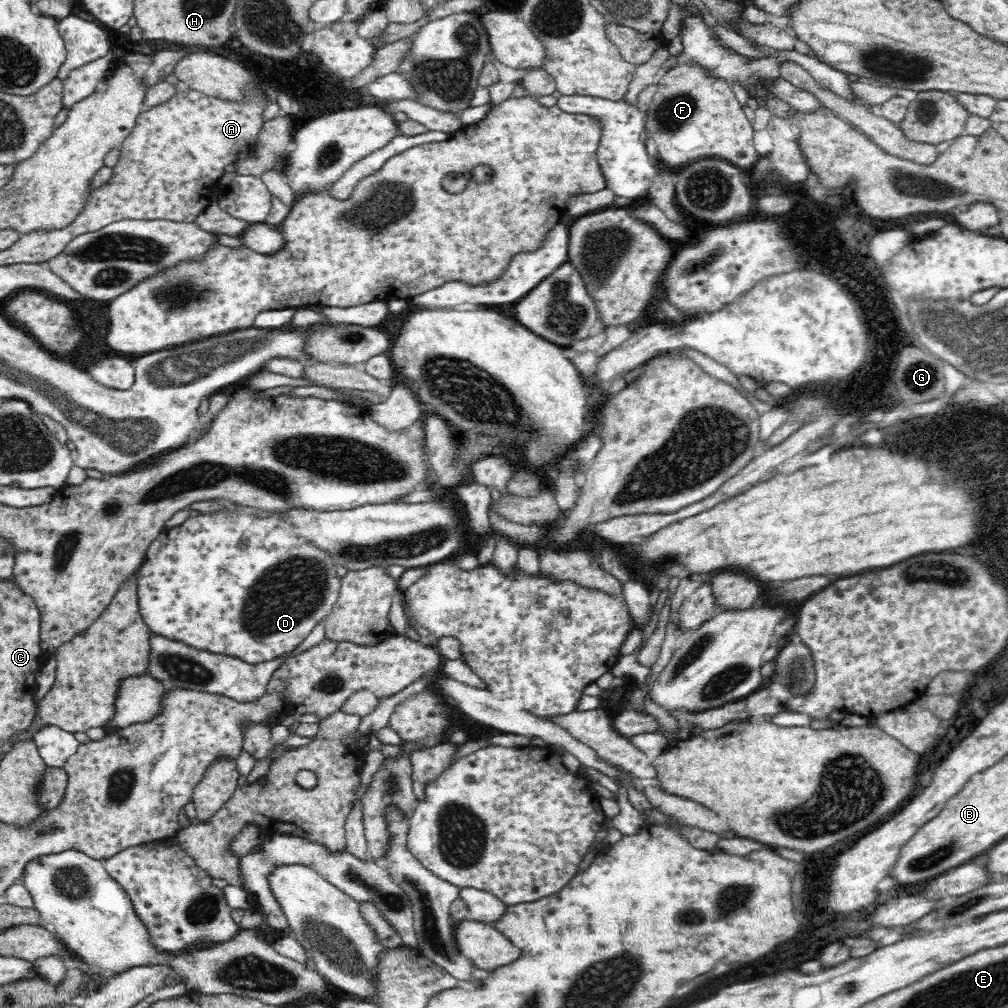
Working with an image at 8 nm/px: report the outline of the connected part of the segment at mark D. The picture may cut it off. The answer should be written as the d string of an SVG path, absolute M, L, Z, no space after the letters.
M236 505L228 510L222 510L222 512L190 517L180 526L166 528L156 537L155 541L152 541L136 577L138 608L142 619L154 635L182 642L196 650L240 658L241 661L255 665L292 652L314 630L314 626L332 612L341 587L342 577L338 575L337 567L333 556L328 554L327 550L319 548L315 541L308 540L300 536L299 532L295 532L291 521L282 522L280 519L276 519L276 516L264 517L259 512L248 513Z

